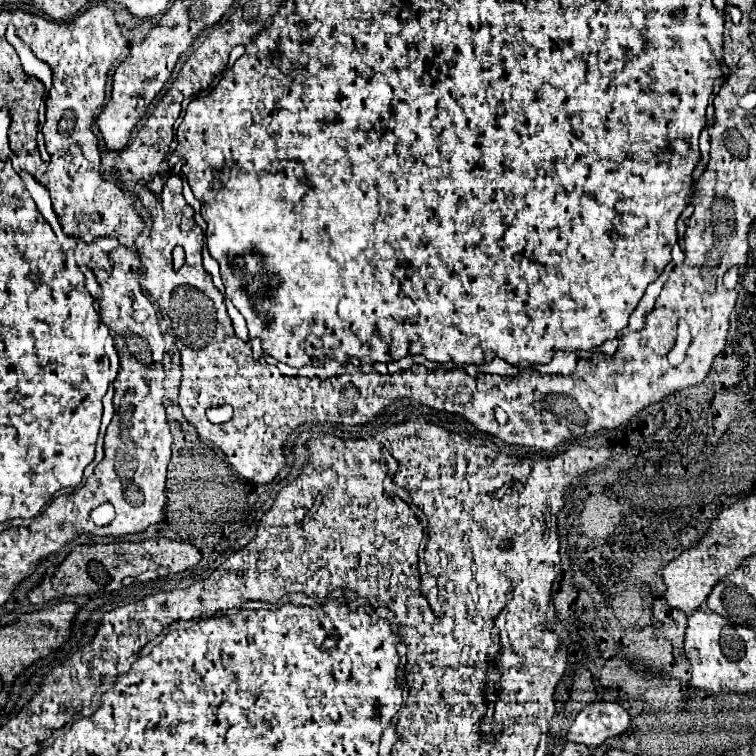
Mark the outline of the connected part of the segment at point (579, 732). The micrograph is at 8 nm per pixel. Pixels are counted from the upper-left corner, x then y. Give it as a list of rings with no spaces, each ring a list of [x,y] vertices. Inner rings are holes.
[[[590,702],[574,718],[566,738],[570,742],[594,748],[600,746],[606,738],[622,734],[628,724],[630,716],[618,702]]]

